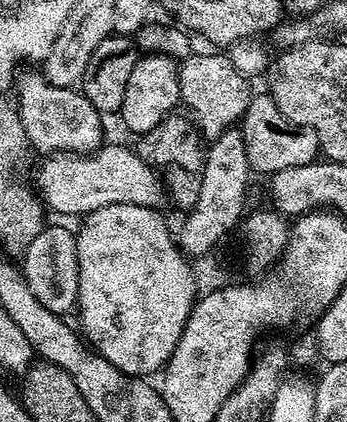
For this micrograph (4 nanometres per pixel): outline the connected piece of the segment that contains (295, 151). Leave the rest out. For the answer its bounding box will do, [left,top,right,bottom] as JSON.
[239,95,318,175]

